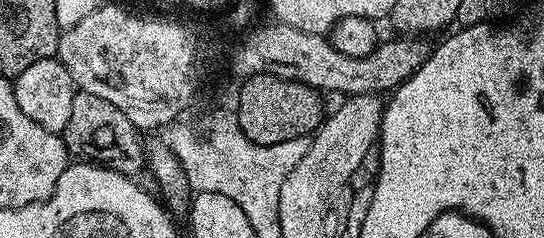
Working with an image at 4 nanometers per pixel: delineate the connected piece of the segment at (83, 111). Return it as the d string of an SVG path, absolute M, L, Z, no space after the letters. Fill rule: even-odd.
M76 92L74 103L70 103L70 119L62 136L64 146L73 158L102 165L105 169L113 169L131 178L140 175L136 173L145 172L146 148L140 142L141 130L130 123L130 119L126 119L126 115L114 107L114 103L106 103L106 99L98 99L98 95Z

